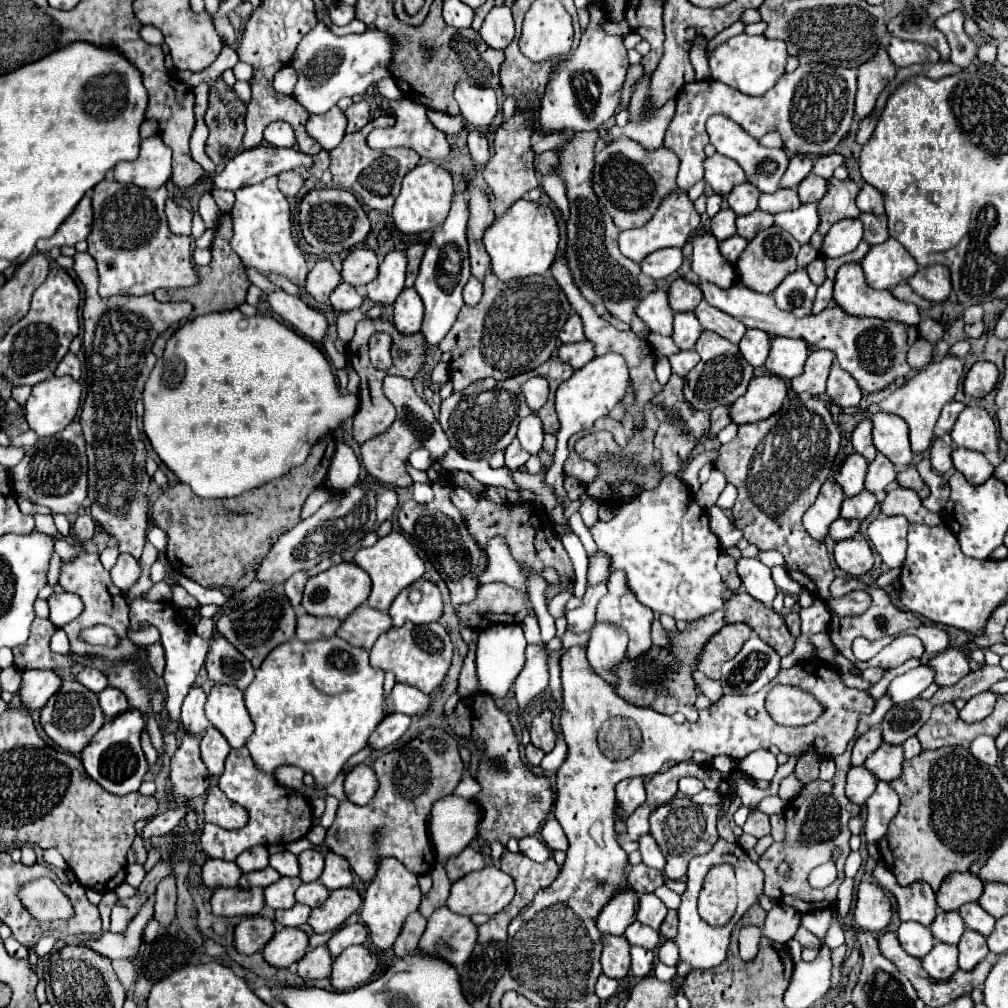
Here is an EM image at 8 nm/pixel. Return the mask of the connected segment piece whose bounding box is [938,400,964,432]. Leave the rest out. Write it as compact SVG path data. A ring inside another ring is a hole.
M956 400L948 402L948 404L942 408L942 414L940 414L940 418L938 418L938 426L940 426L942 430L950 432L952 426L954 426L954 422L956 422L956 418L958 418L958 414L960 414L962 410L964 410L964 404L962 404L962 402L956 402Z

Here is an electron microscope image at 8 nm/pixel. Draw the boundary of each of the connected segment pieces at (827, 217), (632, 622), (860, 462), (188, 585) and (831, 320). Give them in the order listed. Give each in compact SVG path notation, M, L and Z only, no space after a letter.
M852 178L846 180L828 180L828 190L824 198L818 202L818 214L820 214L820 226L814 232L810 244L814 250L820 252L824 236L828 234L830 226L838 220L844 218L858 218L860 210L856 208L856 194L858 194L858 184Z
M616 570L608 580L608 592L598 604L596 620L610 622L624 628L630 636L628 642L628 658L636 658L638 654L646 652L652 646L650 640L650 624L652 624L652 610L642 606L630 586L626 586L626 574Z
M850 454L840 472L836 474L836 482L842 486L846 496L856 496L864 490L864 476L866 476L868 462L860 454Z
M174 572L174 576L176 576L178 584L196 598L200 605L215 603L217 606L222 607L230 601L230 598L226 597L220 589L204 588L177 572Z
M696 282L698 288L704 294L704 300L710 302L710 306L740 318L748 328L758 328L768 332L770 336L788 336L788 338L800 338L804 340L812 350L828 348L836 354L838 364L852 374L852 378L860 384L860 388L870 394L884 390L888 384L892 384L896 378L906 378L910 372L910 366L906 362L906 352L918 338L918 330L910 328L896 320L880 320L880 318L856 318L848 316L838 306L828 306L820 314L810 314L806 318L796 318L790 312L784 312L776 306L772 296L754 292L746 288L742 282L734 282L730 288L720 288L710 282Z

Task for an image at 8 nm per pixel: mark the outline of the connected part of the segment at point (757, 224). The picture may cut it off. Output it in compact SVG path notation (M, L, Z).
M754 210L746 216L738 216L736 218L736 226L738 226L738 234L746 240L752 240L760 230L766 230L774 224L774 218L768 212L762 210Z

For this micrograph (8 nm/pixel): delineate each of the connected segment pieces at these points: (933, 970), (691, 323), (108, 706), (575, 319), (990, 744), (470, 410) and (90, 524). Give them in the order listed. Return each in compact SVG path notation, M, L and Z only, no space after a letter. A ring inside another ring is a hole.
M936 942L922 958L922 964L932 980L948 980L958 970L958 948Z
M676 312L674 314L674 332L672 340L680 350L690 350L694 348L696 340L702 334L702 326L694 312Z
M106 688L98 694L98 700L100 700L100 708L104 712L106 718L116 718L118 714L126 712L128 710L128 700L126 696L122 694L122 690L118 688Z
M572 314L568 318L568 322L564 324L564 328L560 330L558 338L564 342L564 344L570 344L570 342L582 342L584 340L584 328L582 328L582 320L578 314Z
M978 736L972 742L970 752L972 752L972 756L976 760L980 760L984 764L990 764L990 766L996 766L998 764L998 758L1000 758L1000 752L994 746L994 738L988 738L988 736Z
M552 356L550 360L546 360L538 368L518 374L514 378L502 380L502 382L496 382L492 378L478 380L478 382L470 384L466 390L454 392L450 398L446 398L442 402L438 422L440 422L442 430L446 432L450 444L452 444L452 448L456 452L460 452L464 458L470 458L470 460L488 460L494 452L504 450L512 442L512 438L516 436L518 422L524 416L524 412L522 412L524 404L522 404L520 386L528 378L546 376L550 380L550 396L546 402L546 406L538 412L538 416L542 420L544 432L556 434L560 430L560 422L558 422L558 416L556 416L554 394L556 393L558 384L562 384L564 380L568 380L572 376L572 372L574 370L572 370L570 364L564 364L558 356ZM490 386L500 386L500 388L496 392L490 392Z
M82 514L82 516L78 516L78 518L74 520L72 532L74 532L74 536L76 536L76 540L78 540L80 544L86 544L86 542L92 540L94 528L96 528L96 522L92 520L92 516Z

